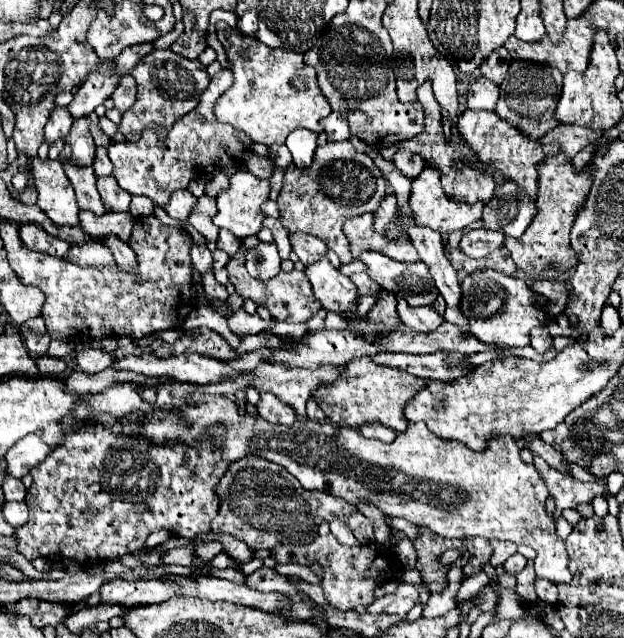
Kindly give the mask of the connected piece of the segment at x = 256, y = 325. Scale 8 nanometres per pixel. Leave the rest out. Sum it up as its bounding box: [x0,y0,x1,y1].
[228,309,272,337]

